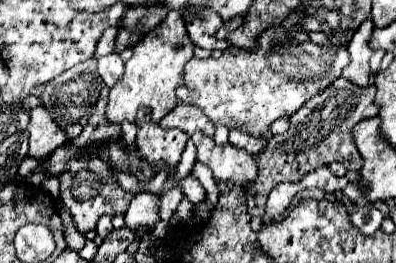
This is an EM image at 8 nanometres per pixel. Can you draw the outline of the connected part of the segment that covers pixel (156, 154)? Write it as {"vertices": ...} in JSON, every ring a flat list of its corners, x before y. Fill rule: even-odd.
{"vertices":[[141,107,135,117,137,125,137,151,147,161,167,161,167,165,177,167,185,143,189,141,187,133,181,129,163,129,151,121,149,109]]}

